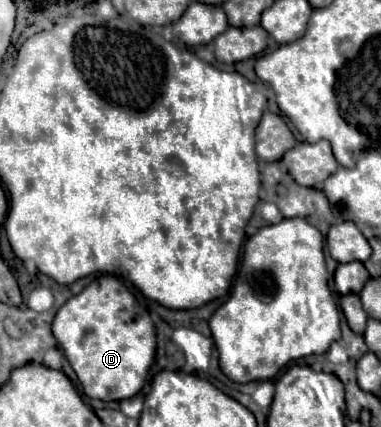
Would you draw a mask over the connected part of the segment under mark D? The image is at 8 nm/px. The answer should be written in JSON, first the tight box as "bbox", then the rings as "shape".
{"bbox":[53,275,155,401],"shape":[[[103,275],[95,279],[91,285],[87,285],[79,295],[71,297],[55,315],[53,335],[61,345],[65,357],[69,359],[73,371],[77,373],[83,385],[83,393],[91,399],[121,401],[137,395],[143,389],[149,367],[155,359],[155,327],[151,319],[145,321],[145,315],[141,315],[141,309],[135,305],[135,297],[117,277]]]}

